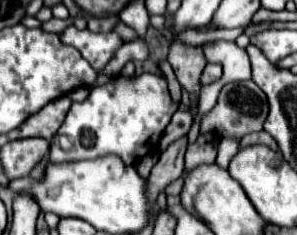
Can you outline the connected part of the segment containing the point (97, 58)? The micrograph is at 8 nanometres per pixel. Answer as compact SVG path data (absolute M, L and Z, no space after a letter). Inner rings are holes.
M68 27L60 39L62 43L76 47L96 71L100 71L110 61L114 51L122 45L116 33L90 33L88 29L78 31L76 27Z

